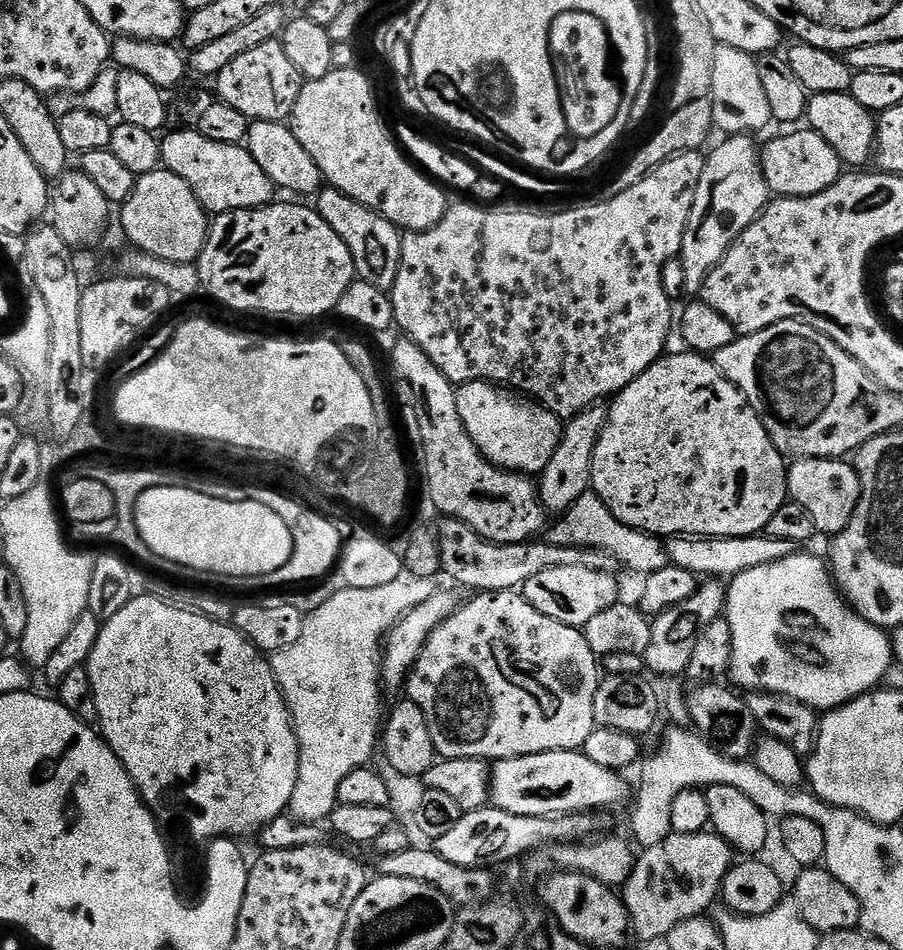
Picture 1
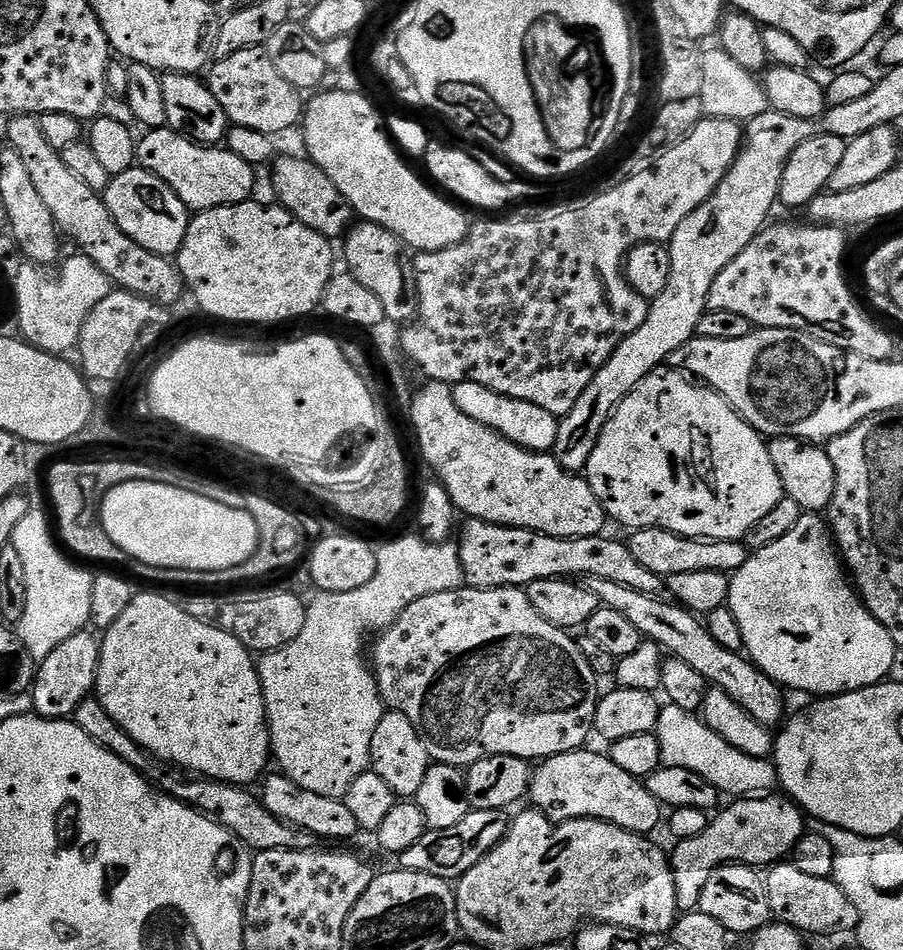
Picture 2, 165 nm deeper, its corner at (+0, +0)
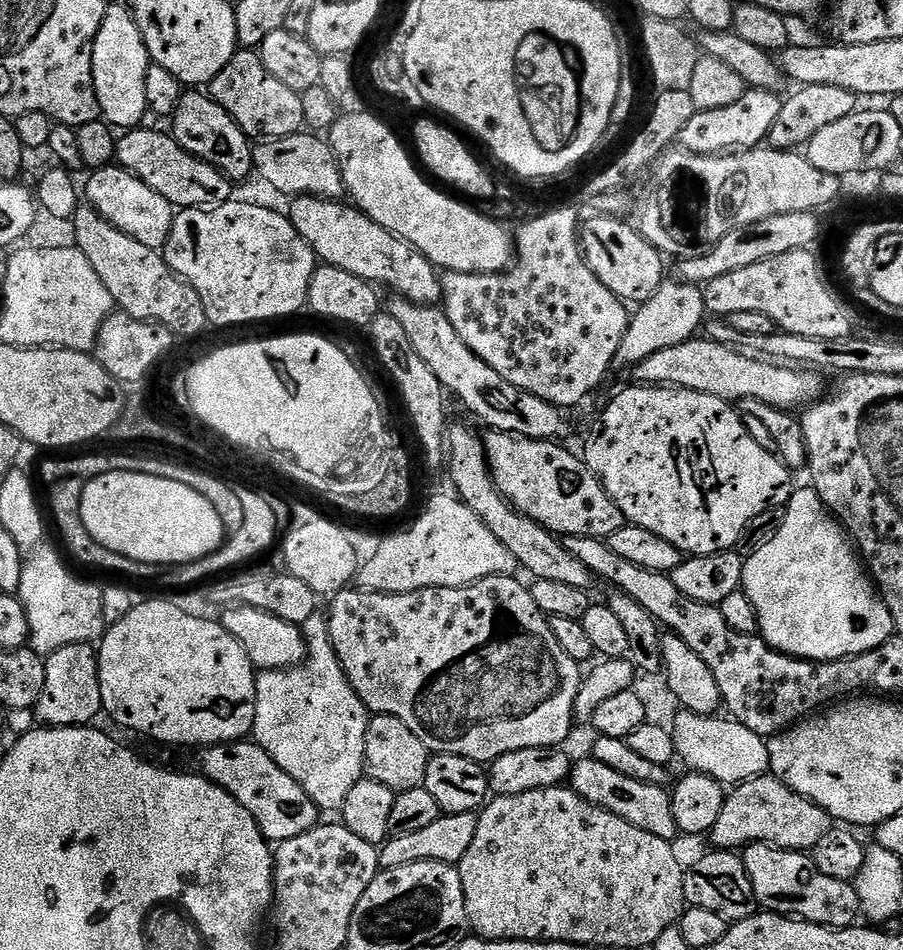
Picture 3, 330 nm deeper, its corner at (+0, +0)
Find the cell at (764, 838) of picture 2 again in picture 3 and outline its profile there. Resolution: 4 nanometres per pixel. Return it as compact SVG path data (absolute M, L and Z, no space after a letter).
M765 774L735 785L725 795L722 814L714 822L710 839L720 850L740 850L750 844L771 844L773 848L785 848L787 852L807 853L826 834L830 817L814 801L796 793L780 778Z

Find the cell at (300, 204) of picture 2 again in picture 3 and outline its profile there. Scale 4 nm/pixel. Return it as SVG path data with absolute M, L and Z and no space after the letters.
M298 196L292 201L288 220L294 226L294 230L298 230L298 234L302 234L304 241L314 250L317 261L321 265L329 264L338 270L346 270L346 274L354 274L376 286L389 284L396 291L397 297L409 300L412 304L435 305L441 299L442 276L436 265L431 264L417 248L390 234L390 230L378 226L378 222L371 220L366 213L351 203L327 200L325 196Z

